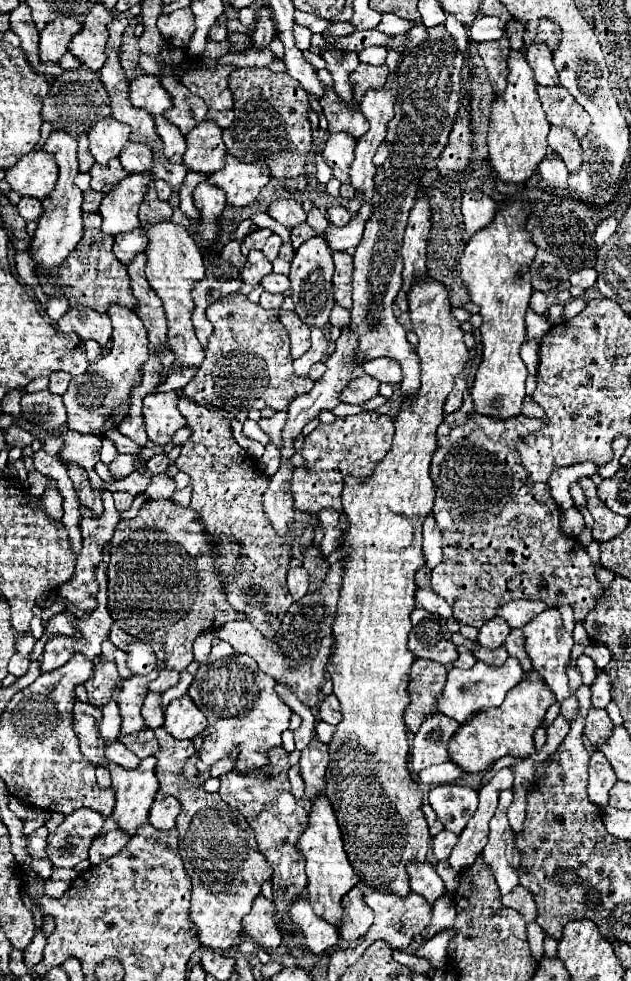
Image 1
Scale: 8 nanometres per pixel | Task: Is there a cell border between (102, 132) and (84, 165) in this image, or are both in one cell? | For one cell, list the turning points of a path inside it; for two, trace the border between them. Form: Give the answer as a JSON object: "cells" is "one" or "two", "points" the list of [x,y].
{"cells":"two","points":[[87,134],[89,138],[89,151],[91,152],[91,155],[93,156],[93,159],[95,159],[96,162]]}

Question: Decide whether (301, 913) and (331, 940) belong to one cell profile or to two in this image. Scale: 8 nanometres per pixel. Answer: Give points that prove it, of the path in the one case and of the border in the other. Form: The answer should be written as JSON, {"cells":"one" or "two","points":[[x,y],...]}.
{"cells":"one","points":[[306,913]]}

